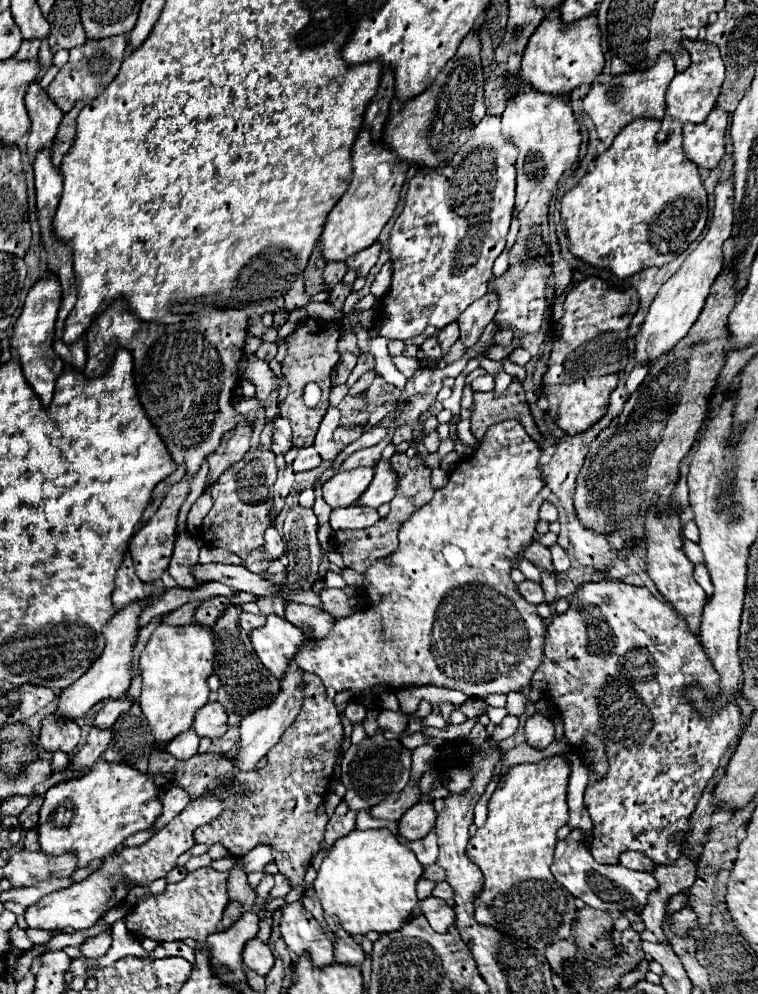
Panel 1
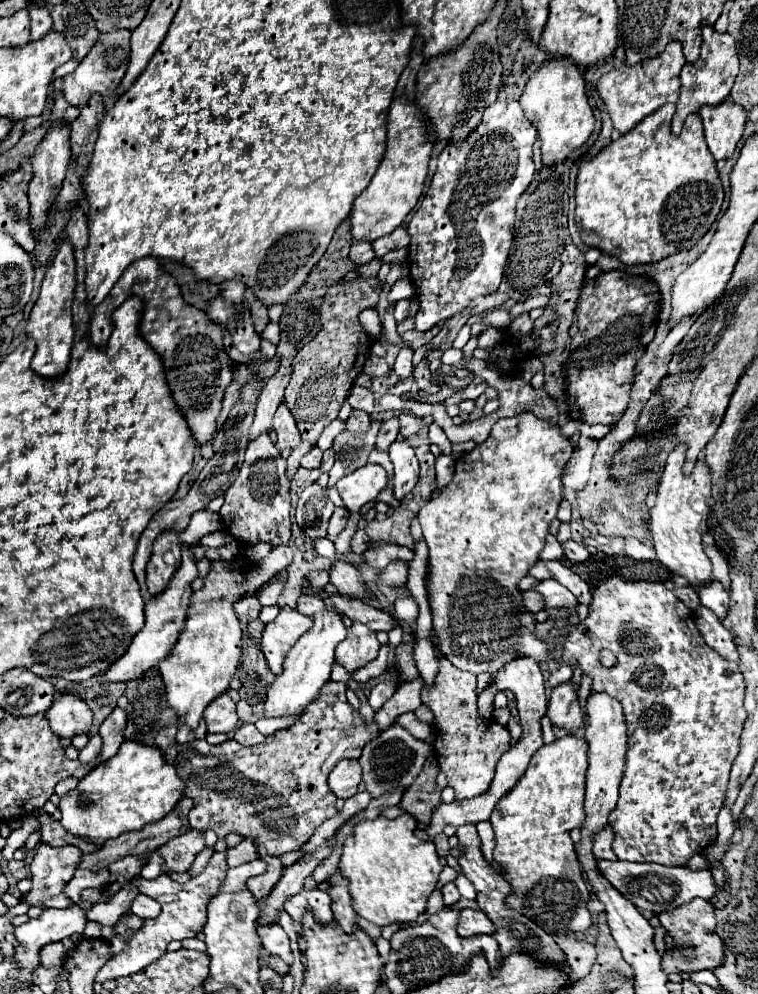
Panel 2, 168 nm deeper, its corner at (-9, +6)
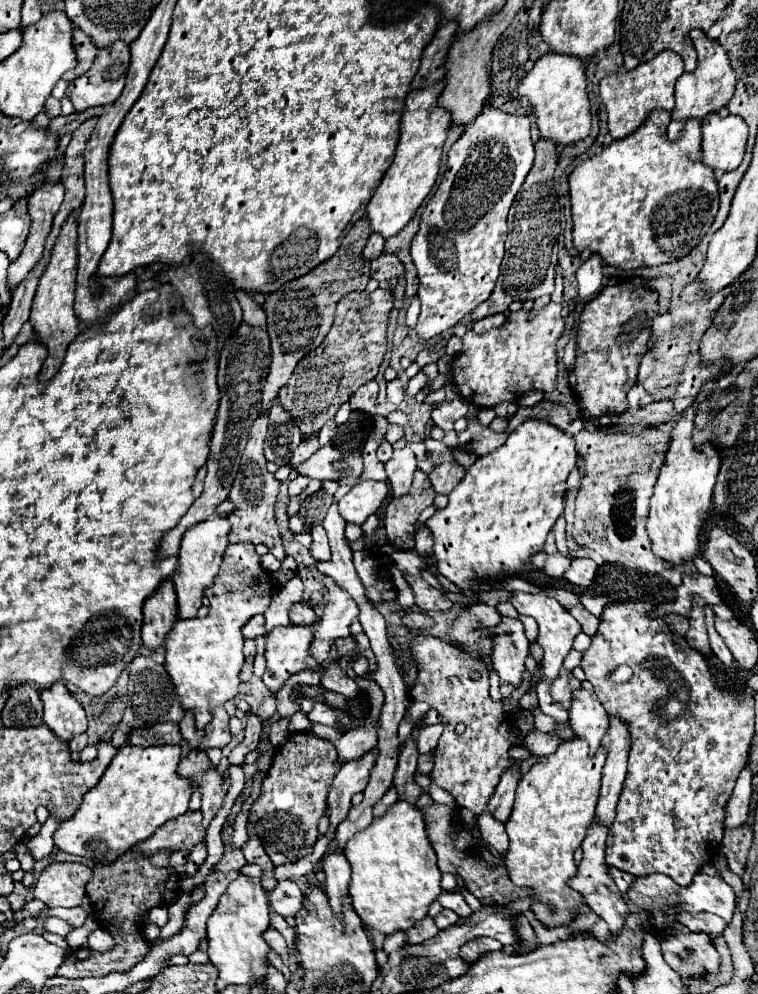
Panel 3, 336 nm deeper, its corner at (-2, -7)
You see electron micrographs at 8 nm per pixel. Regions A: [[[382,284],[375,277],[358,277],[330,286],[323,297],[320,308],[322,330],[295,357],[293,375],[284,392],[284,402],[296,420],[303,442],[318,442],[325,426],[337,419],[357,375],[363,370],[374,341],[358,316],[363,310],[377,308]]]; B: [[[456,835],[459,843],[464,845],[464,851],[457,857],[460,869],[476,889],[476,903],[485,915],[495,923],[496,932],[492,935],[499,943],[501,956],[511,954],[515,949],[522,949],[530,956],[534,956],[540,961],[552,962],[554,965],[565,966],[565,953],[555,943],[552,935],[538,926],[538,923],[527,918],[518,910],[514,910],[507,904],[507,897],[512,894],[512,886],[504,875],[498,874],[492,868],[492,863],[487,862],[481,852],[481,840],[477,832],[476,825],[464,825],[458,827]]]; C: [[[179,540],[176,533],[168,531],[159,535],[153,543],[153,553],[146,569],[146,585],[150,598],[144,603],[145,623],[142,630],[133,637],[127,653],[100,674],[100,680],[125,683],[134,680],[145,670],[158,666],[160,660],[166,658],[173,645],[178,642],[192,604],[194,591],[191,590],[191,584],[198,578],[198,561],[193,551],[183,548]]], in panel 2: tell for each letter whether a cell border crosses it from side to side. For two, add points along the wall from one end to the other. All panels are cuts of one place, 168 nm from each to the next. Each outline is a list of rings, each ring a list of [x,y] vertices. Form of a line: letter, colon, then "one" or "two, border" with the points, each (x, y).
A: one
B: one
C: two, border (183, 548), (178, 567), (164, 590), (150, 597)

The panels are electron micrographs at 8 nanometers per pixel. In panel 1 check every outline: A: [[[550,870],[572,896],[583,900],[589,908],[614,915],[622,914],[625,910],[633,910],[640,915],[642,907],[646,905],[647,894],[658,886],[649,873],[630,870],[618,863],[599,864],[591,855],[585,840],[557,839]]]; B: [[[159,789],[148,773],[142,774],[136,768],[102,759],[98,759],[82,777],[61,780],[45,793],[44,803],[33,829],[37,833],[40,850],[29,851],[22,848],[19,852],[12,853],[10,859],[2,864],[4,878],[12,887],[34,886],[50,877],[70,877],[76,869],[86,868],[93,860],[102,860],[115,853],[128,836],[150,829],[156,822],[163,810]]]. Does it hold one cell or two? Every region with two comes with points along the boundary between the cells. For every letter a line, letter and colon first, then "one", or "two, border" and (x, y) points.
A: one
B: two, border (39, 850), (53, 856), (71, 852), (75, 859), (75, 869)

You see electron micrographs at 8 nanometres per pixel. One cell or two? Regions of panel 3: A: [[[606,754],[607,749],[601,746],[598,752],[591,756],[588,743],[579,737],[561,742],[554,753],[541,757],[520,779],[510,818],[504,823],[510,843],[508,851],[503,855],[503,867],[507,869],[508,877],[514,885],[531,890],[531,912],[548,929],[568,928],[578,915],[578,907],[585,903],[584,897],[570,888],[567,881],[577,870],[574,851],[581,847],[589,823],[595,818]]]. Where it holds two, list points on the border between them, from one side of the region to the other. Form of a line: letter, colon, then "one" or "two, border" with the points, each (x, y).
A: one

